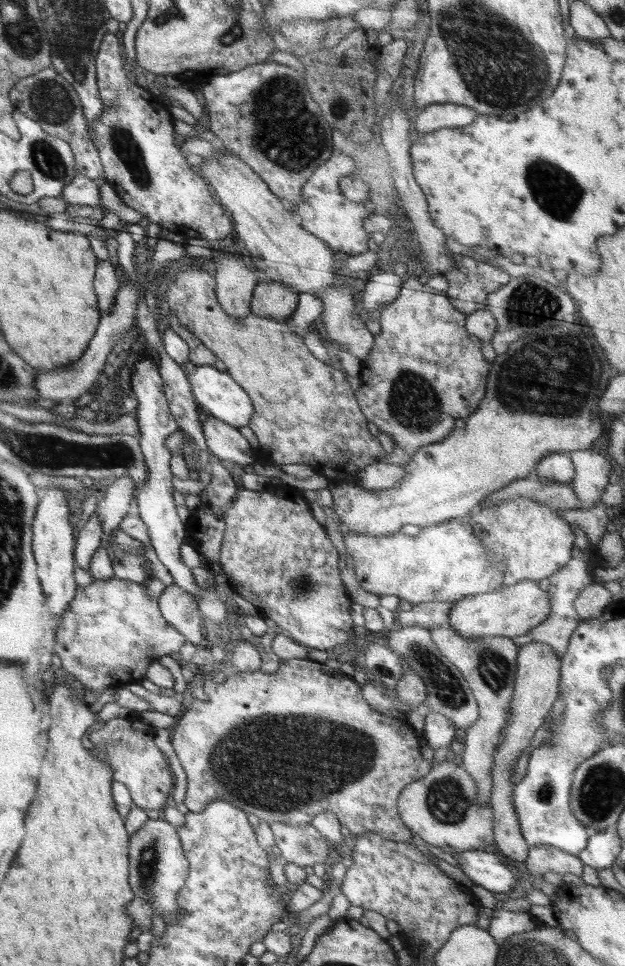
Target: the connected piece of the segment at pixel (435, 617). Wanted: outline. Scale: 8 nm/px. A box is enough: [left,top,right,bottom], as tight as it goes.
[396,600,456,629]

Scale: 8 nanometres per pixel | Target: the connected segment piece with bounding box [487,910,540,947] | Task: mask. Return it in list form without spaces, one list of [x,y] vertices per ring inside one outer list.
[[[494,911],[487,932],[494,938],[496,945],[504,944],[512,935],[526,933],[536,929],[540,924],[529,913]]]

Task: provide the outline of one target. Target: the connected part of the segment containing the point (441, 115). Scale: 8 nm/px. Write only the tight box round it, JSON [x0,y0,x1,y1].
[415,103,478,134]

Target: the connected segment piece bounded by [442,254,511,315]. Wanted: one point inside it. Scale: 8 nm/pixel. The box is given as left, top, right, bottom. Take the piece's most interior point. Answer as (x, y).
(469, 284)

